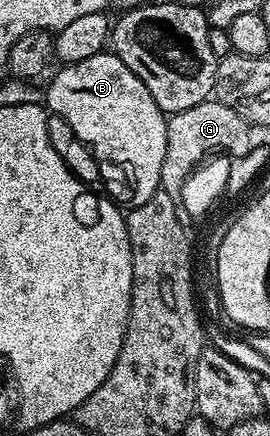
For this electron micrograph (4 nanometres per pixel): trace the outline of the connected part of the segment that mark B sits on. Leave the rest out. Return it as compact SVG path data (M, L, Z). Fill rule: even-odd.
M113 52L89 56L89 60L68 62L60 65L55 75L46 83L47 102L45 106L52 115L63 118L63 122L100 158L111 166L103 166L99 174L112 186L110 197L120 207L130 208L145 204L149 196L159 189L161 160L165 160L167 143L167 118L163 109L149 96L149 88Z

